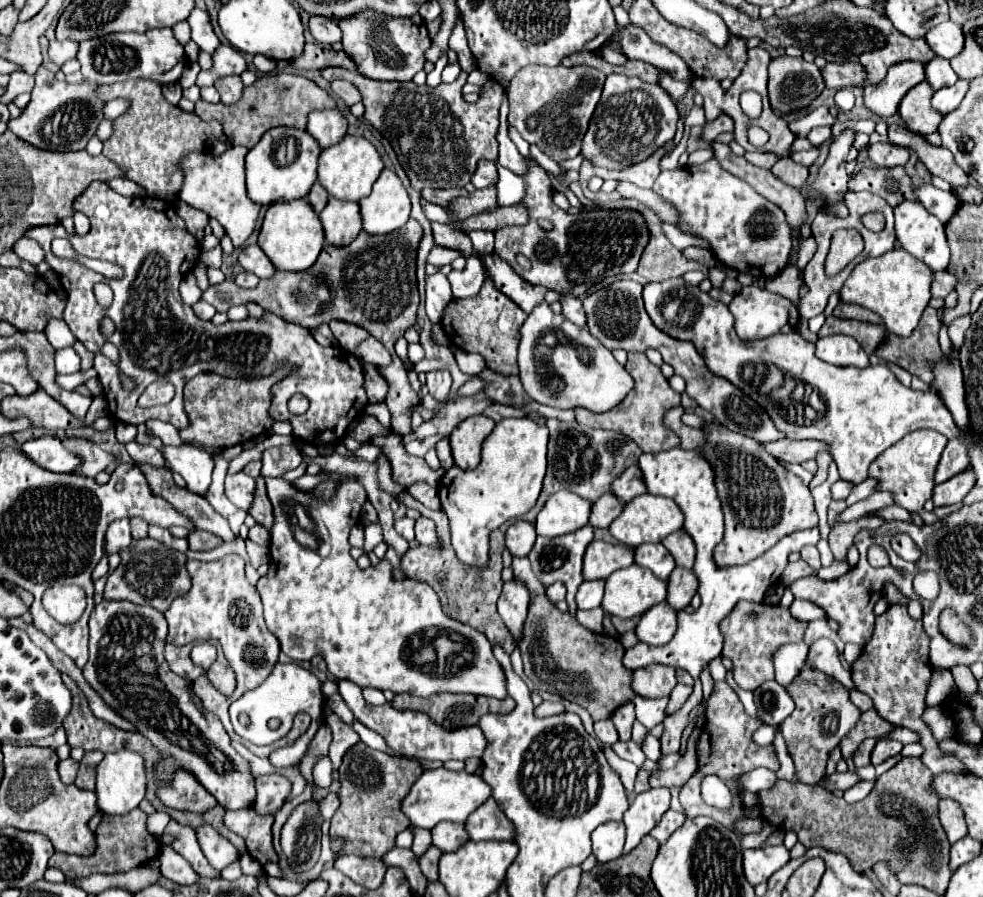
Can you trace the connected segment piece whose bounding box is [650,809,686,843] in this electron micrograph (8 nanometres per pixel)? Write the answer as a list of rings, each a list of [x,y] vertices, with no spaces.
[[[666,811],[664,815],[662,815],[662,819],[660,819],[660,823],[650,831],[650,835],[656,839],[656,841],[660,841],[660,843],[664,843],[682,823],[684,823],[684,815],[682,813],[678,813],[678,811]]]

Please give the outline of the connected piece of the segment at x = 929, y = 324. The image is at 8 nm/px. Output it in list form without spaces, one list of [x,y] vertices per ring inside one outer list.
[[[926,307],[920,319],[920,325],[914,329],[910,337],[896,337],[888,335],[886,343],[878,347],[876,355],[886,363],[900,365],[908,373],[920,377],[922,381],[932,381],[930,363],[940,357],[939,344],[940,321],[936,317],[934,307]]]

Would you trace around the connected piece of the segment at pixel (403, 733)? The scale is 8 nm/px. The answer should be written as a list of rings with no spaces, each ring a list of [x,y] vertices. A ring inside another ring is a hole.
[[[338,681],[340,695],[344,697],[348,709],[354,713],[354,719],[360,721],[362,725],[370,727],[372,731],[380,733],[386,739],[386,745],[408,759],[428,759],[428,761],[448,761],[448,759],[460,759],[466,761],[468,757],[480,757],[484,747],[486,747],[486,737],[478,725],[470,727],[456,727],[456,729],[446,729],[440,723],[436,723],[430,715],[420,713],[420,711],[406,711],[406,709],[396,709],[390,703],[372,707],[364,701],[362,689],[356,683],[350,681]]]

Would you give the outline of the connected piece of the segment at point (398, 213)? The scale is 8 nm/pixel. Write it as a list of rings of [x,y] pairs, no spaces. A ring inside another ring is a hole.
[[[394,171],[380,173],[372,193],[360,201],[360,215],[368,235],[388,235],[408,221],[410,197]]]

